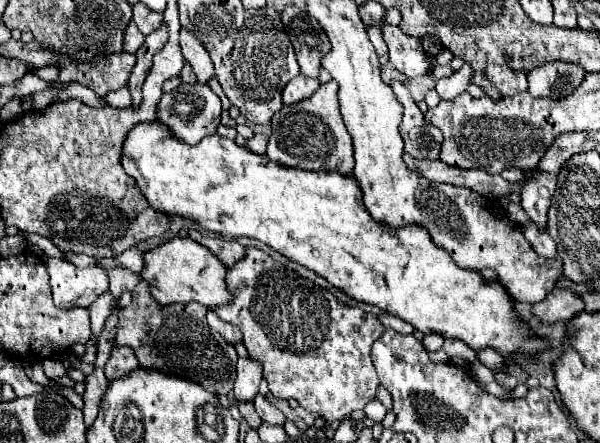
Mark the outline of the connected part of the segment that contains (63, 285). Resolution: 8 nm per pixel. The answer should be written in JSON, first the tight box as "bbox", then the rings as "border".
{"bbox":[43,257,107,309],"border":[[[45,257],[43,263],[51,277],[49,285],[55,307],[59,309],[89,307],[101,293],[107,291],[107,273],[99,265],[77,269],[75,265],[57,257]]]}

